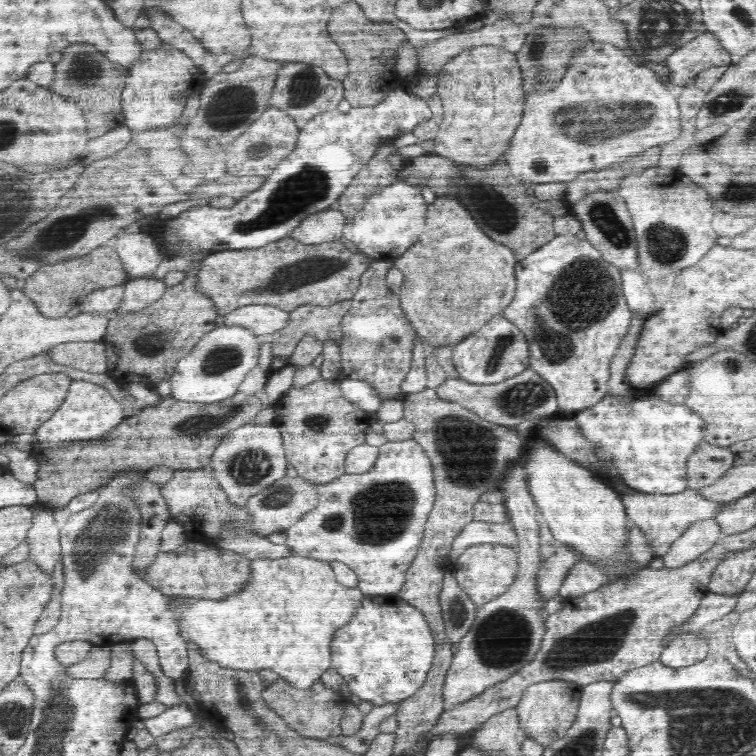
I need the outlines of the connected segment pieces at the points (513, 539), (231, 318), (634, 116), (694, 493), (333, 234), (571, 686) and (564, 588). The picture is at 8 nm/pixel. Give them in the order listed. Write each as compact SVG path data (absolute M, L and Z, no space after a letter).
M473 520L462 528L454 539L449 560L456 564L465 548L480 543L500 543L517 549L519 538L510 520L498 524Z
M272 305L241 306L225 317L219 323L226 326L243 326L261 339L268 338L278 329L283 329L289 321L289 313Z
M588 41L571 58L568 72L558 88L550 92L532 92L526 96L522 122L510 142L510 150L504 154L516 179L532 184L568 183L592 170L611 169L613 165L625 166L632 154L640 155L649 148L660 147L681 136L683 128L677 90L666 85L652 68L632 62L629 54L624 52L612 43Z
M686 489L674 494L648 494L640 491L620 494L629 522L633 522L646 537L655 557L662 557L670 550L674 541L688 528L700 520L715 518L716 514L732 501L723 503L710 501L698 489Z
M338 207L328 208L324 212L304 218L303 222L292 230L290 237L302 244L320 244L340 239L349 251L359 253L356 244L343 236L343 228L347 224Z
M565 681L538 682L530 686L523 693L520 703L515 706L520 726L527 738L533 738L545 747L562 738L576 720L582 690L581 685Z
M582 559L572 566L568 576L564 578L562 586L558 590L558 601L564 597L573 599L580 597L607 584L606 571L600 565Z

